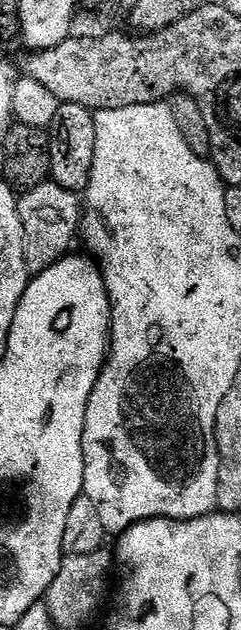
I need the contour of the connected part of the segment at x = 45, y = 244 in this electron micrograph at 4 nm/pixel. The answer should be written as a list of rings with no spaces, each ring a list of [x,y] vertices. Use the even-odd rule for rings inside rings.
[[[53,180],[41,182],[18,199],[20,224],[24,224],[24,256],[31,275],[44,272],[71,253],[74,237],[79,237],[84,221],[84,202],[79,195],[57,186]]]

